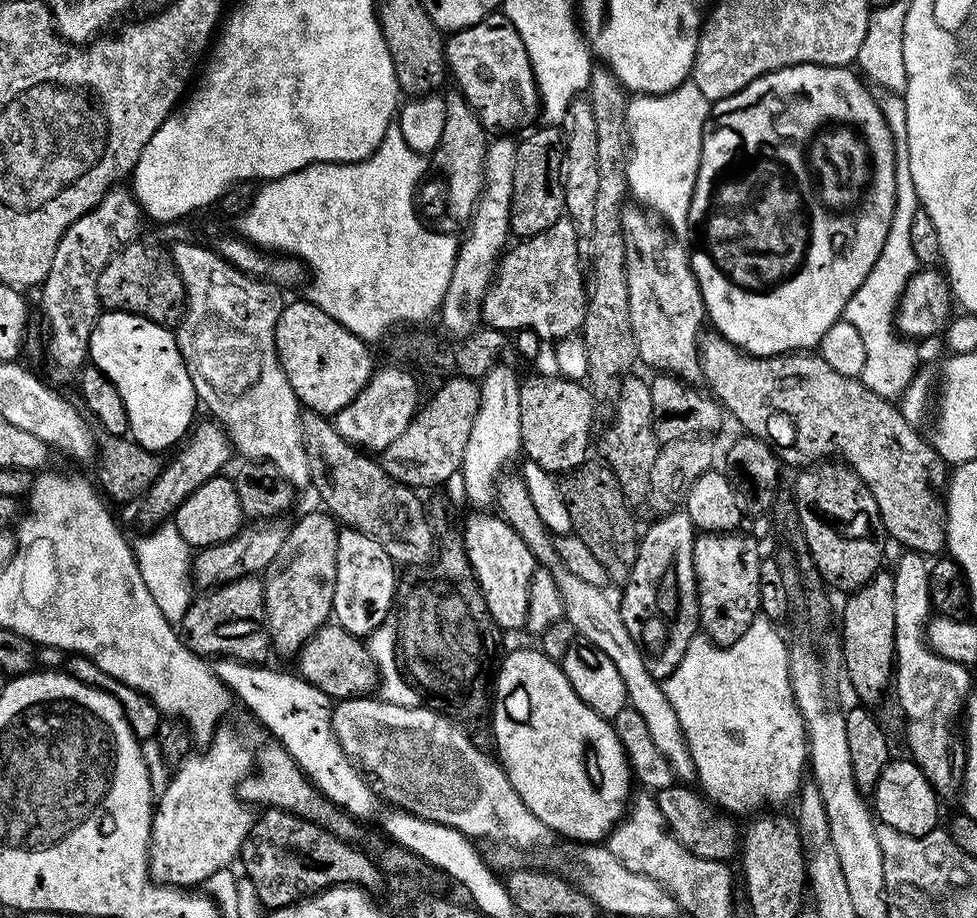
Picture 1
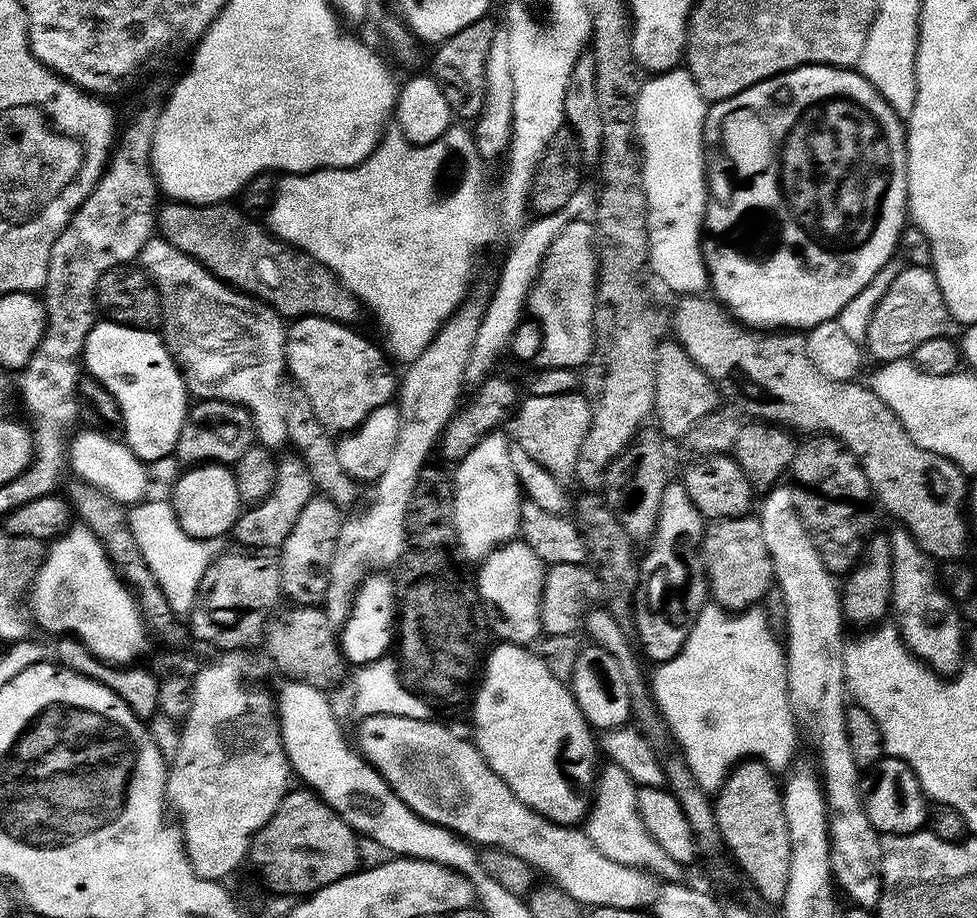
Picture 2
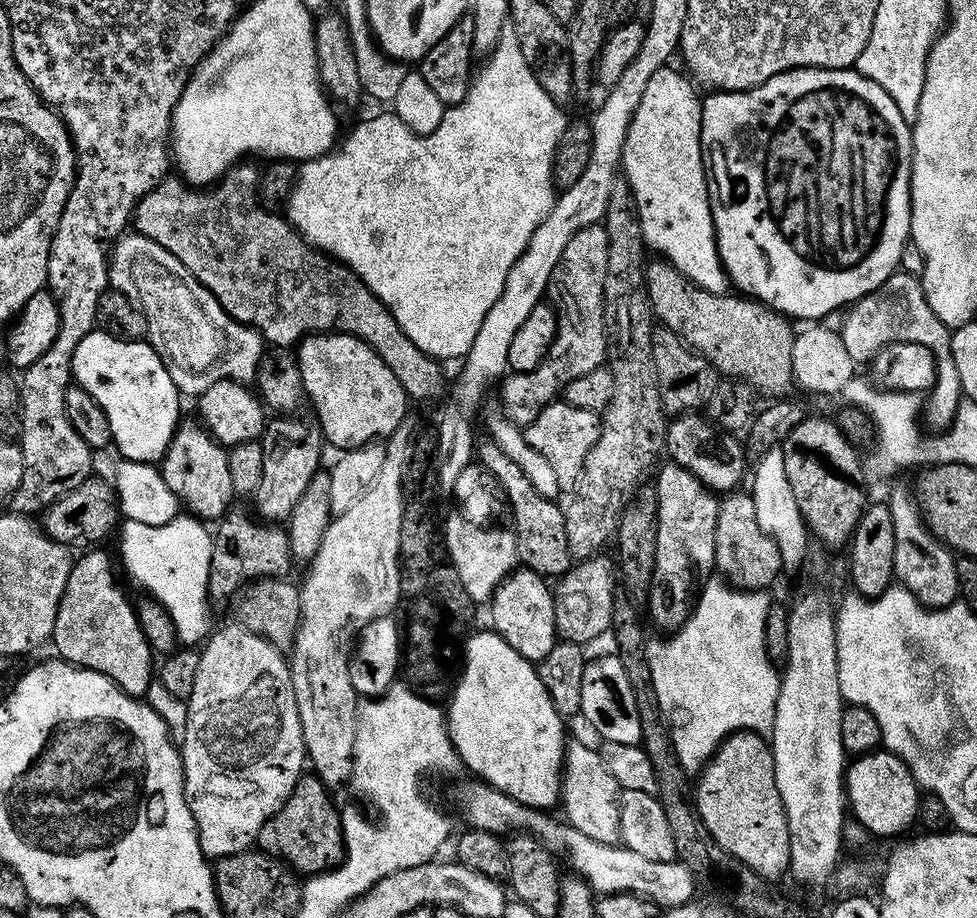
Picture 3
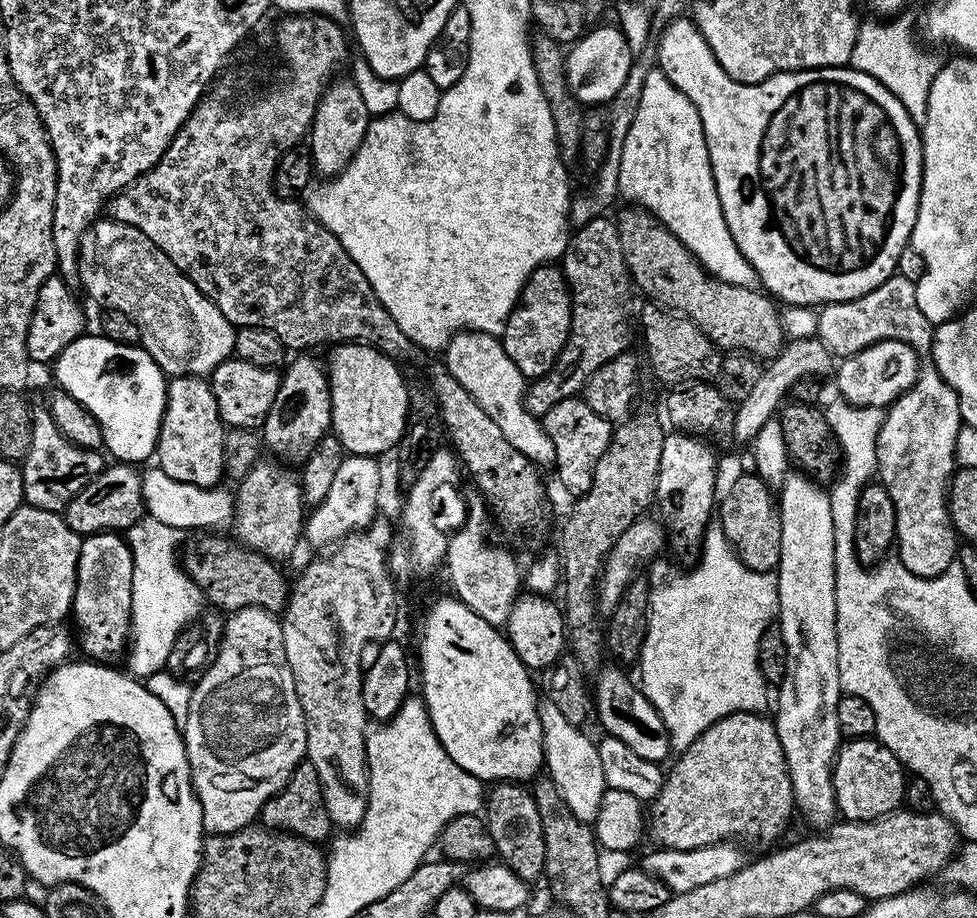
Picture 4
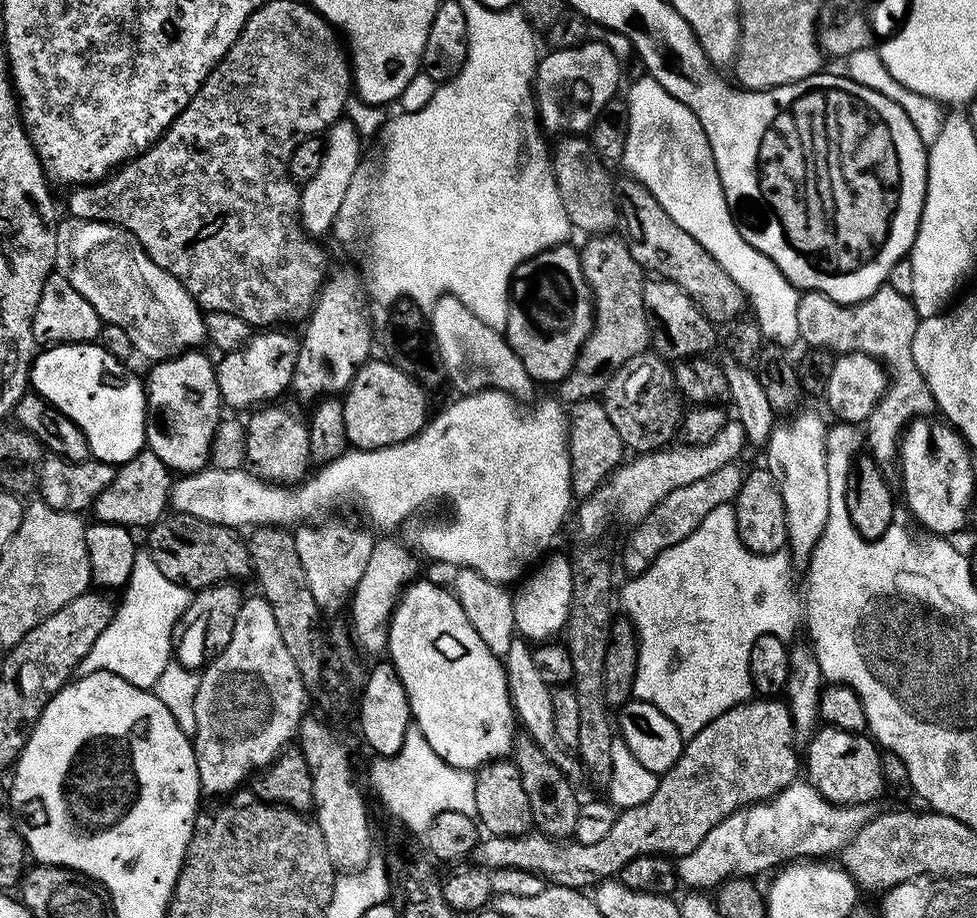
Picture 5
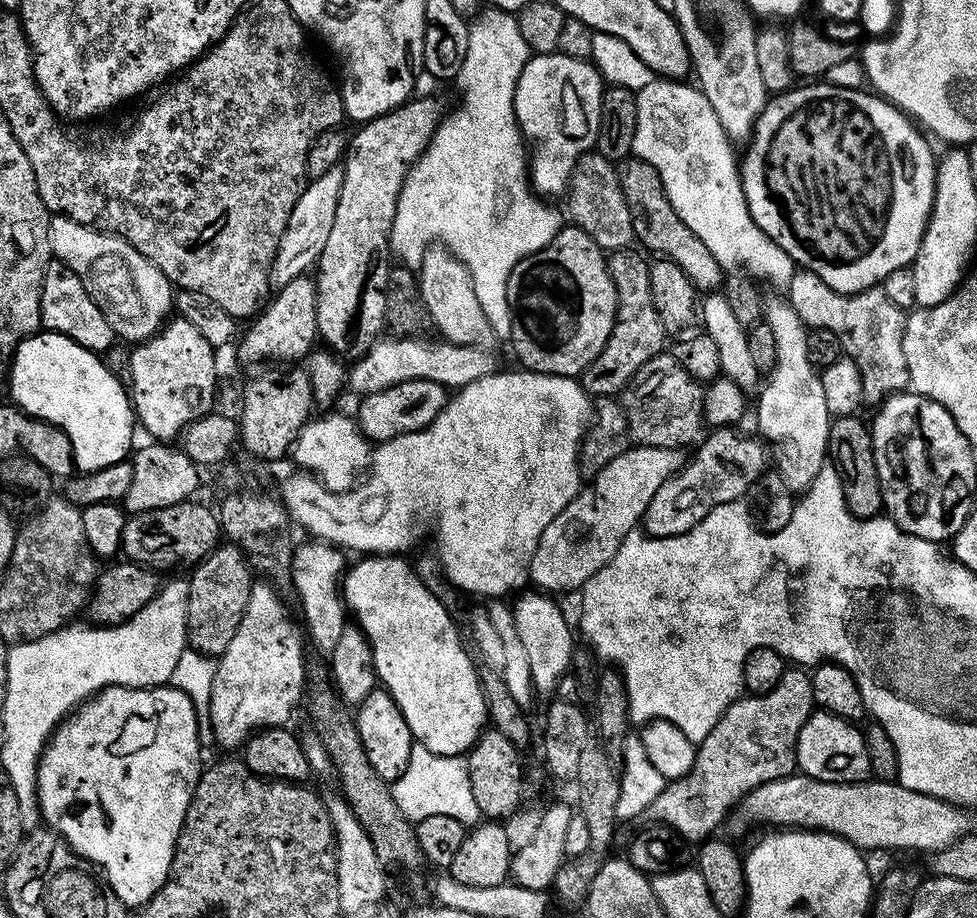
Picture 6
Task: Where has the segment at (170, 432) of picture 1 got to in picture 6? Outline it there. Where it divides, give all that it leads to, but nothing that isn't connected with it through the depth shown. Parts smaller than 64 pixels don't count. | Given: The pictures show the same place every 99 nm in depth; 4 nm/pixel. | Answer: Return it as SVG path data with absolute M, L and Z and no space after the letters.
M37 331L27 336L16 347L6 379L8 379L8 388L12 391L11 403L28 416L58 426L68 435L76 458L76 468L81 473L97 472L100 468L117 464L133 451L134 413L129 389L120 384L118 378L104 365L103 359L90 349L75 344L73 340L57 332Z

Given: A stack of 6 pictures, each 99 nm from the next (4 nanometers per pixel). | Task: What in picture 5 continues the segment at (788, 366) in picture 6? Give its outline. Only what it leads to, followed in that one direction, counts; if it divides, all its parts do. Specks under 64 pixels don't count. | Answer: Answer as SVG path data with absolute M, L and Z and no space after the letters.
M797 411L783 424L772 429L766 445L766 467L774 474L782 490L782 502L786 506L788 527L787 547L791 555L811 557L812 549L820 542L820 536L830 514L830 482L826 470L826 423L816 412Z

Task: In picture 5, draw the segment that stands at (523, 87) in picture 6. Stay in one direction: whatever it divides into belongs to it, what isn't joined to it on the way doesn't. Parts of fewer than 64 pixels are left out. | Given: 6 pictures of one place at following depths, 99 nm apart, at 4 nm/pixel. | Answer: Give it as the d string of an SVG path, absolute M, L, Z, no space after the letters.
M585 42L576 48L557 48L549 51L548 57L541 59L536 65L534 95L538 119L545 133L551 134L584 134L591 129L592 124L606 106L617 95L616 87L620 84L621 61L616 59L616 53L604 44Z

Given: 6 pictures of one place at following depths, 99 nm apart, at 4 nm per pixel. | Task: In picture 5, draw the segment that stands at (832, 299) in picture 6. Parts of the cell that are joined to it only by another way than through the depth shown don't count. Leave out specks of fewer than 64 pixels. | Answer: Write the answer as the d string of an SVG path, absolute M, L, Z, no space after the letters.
M887 286L879 288L869 300L863 300L861 304L839 304L821 292L804 292L798 302L798 334L800 340L806 342L805 345L821 350L833 348L833 353L836 354L865 352L866 355L880 361L886 369L890 379L884 396L874 405L873 412L866 421L866 448L880 466L897 463L900 437L903 436L904 429L914 420L931 417L936 408L930 386L926 386L926 378L922 378L918 370L918 362L914 362L914 334L917 323L916 308L912 305L911 299Z

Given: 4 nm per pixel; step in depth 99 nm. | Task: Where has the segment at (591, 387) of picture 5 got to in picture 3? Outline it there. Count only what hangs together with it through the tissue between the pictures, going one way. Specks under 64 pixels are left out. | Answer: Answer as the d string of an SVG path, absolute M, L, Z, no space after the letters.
M603 223L591 224L562 250L558 266L548 283L547 299L556 309L556 337L544 361L529 372L512 372L503 377L499 407L521 426L526 426L542 414L547 404L553 403L563 393L566 385L601 367L608 354L608 333L604 326L604 283L608 273L608 231Z

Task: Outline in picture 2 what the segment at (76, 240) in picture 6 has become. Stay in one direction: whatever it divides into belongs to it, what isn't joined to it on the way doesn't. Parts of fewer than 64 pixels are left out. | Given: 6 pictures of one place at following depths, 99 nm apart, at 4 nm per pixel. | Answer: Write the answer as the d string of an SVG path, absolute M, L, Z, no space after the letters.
M153 238L148 241L148 244L142 249L138 257L138 264L143 269L144 274L151 277L152 283L160 294L161 306L163 308L162 321L162 339L164 345L168 347L168 352L172 355L176 365L180 367L180 372L184 375L184 383L188 385L188 391L193 397L202 400L225 400L226 402L234 402L238 406L245 408L252 416L252 425L256 431L256 440L265 448L279 450L285 446L288 439L286 428L286 417L283 413L283 402L280 400L280 391L282 389L282 381L286 376L286 365L284 363L284 347L286 346L286 320L273 310L269 304L256 299L254 296L249 296L247 292L239 291L230 284L225 284L214 275L211 270L201 266L197 260L190 258L182 250L178 250L170 242L166 242L163 238Z

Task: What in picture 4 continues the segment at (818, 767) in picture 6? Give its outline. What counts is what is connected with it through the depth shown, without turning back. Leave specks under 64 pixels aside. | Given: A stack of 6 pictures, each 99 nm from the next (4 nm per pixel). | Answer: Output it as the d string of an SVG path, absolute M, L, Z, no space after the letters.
M875 738L841 743L832 763L832 785L837 813L845 821L882 819L904 804L906 769L885 744Z

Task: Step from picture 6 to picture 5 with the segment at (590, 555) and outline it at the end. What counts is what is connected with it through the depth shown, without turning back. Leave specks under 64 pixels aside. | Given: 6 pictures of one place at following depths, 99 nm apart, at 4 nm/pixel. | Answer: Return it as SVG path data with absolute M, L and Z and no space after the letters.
M732 418L729 419L724 428L716 434L716 436L706 444L696 443L694 445L681 445L682 448L676 448L677 446L666 446L662 449L656 449L653 452L645 452L621 463L619 468L612 472L612 475L608 477L600 488L594 492L594 494L585 497L577 505L575 511L574 520L576 516L576 528L579 534L584 538L594 538L596 537L600 529L602 529L608 522L614 520L628 524L627 526L635 526L648 516L650 510L654 508L670 492L684 487L700 478L704 478L716 470L725 465L731 464L737 461L742 448L746 446L747 436L745 434L745 428L741 425L739 419Z

